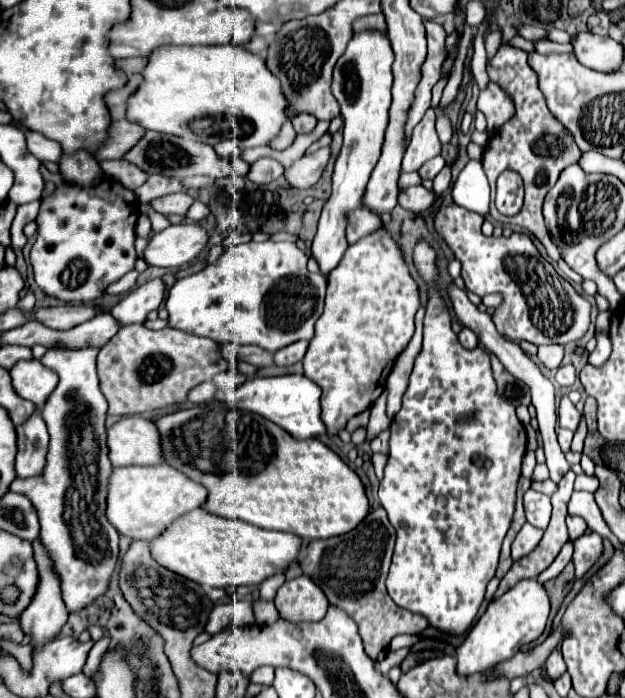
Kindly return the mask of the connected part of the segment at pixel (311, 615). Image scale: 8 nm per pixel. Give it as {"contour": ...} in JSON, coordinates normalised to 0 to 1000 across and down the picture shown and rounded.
{"contour":[[[490,822],[470,831],[458,831],[442,848],[438,865],[448,883],[464,891],[506,891],[525,874],[518,848]]]}

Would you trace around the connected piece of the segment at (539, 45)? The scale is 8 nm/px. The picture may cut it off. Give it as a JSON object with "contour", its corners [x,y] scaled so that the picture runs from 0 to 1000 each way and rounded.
{"contour":[[[854,57],[854,69],[864,77],[877,77],[877,74],[912,74],[917,76],[917,69],[912,63],[890,63],[880,57]]]}

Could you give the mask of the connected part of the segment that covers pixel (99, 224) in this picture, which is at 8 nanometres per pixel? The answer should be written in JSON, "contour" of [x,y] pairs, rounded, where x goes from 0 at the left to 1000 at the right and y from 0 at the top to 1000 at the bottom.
{"contour":[[[163,255],[147,269],[125,269],[112,261],[93,266],[80,281],[70,281],[64,287],[64,304],[58,312],[61,332],[48,361],[48,378],[54,384],[58,407],[77,424],[90,424],[106,433],[122,433],[122,436],[150,433],[166,421],[176,404],[186,404],[214,384],[214,375],[221,370],[214,358],[214,344],[218,344],[214,324],[221,309],[224,304],[221,304],[218,278],[198,269],[192,261],[182,261],[179,255]]]}

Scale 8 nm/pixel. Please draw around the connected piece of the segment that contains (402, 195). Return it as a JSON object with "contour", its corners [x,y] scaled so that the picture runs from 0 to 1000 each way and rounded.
{"contour":[[[656,266],[650,272],[637,269],[637,292],[650,301],[659,301],[669,307],[669,304],[682,301],[691,289],[694,289],[694,278],[688,278],[675,266]]]}

